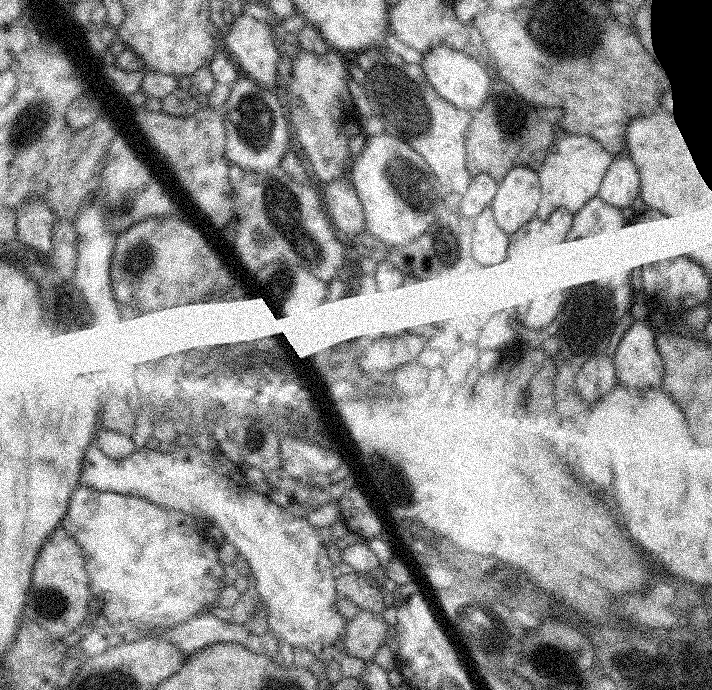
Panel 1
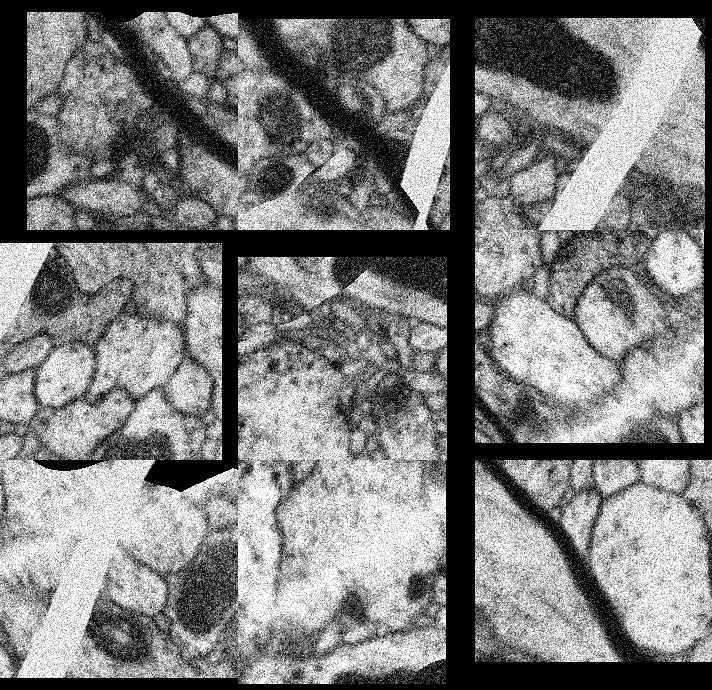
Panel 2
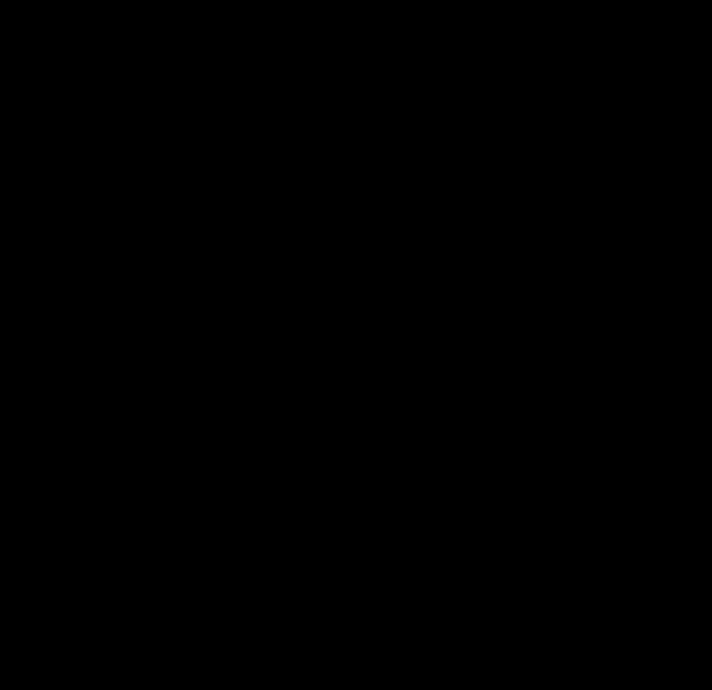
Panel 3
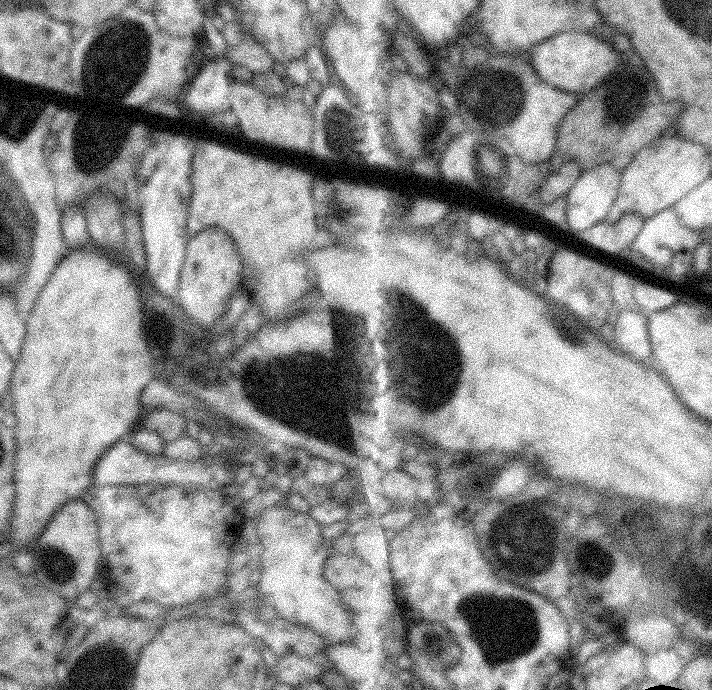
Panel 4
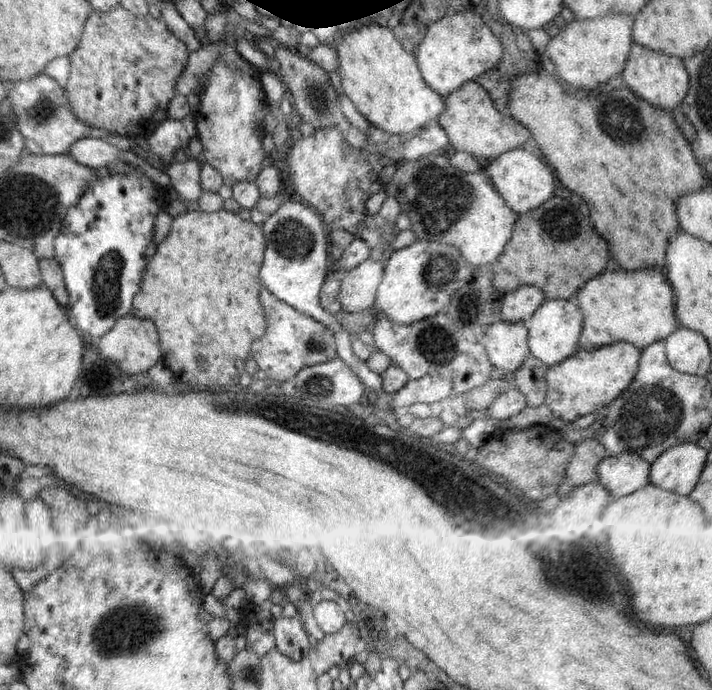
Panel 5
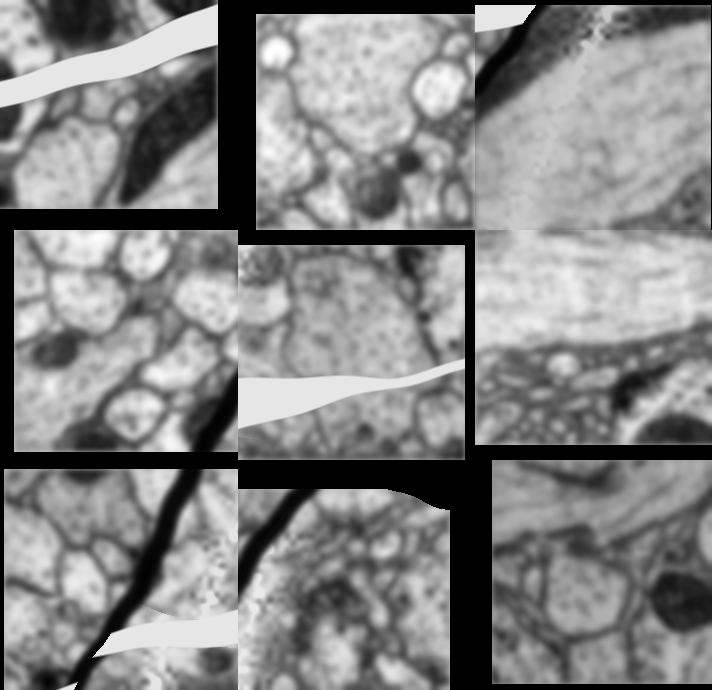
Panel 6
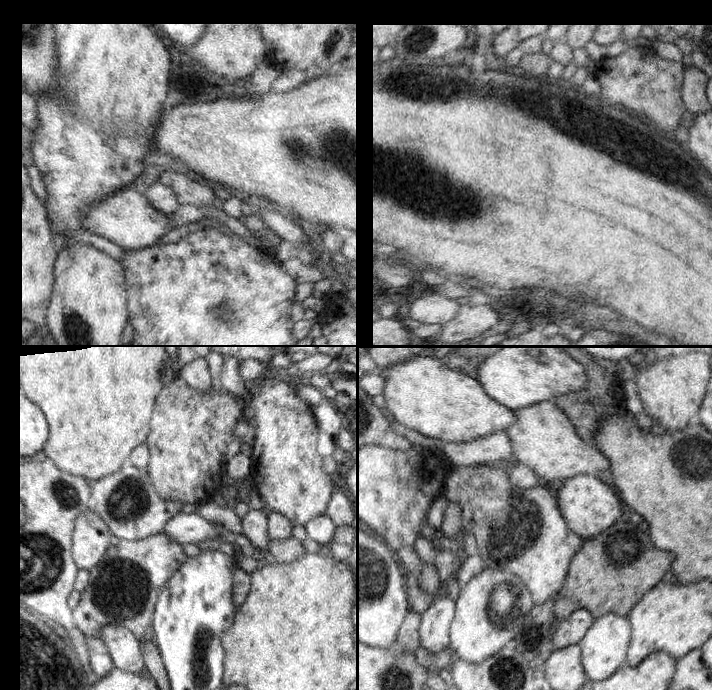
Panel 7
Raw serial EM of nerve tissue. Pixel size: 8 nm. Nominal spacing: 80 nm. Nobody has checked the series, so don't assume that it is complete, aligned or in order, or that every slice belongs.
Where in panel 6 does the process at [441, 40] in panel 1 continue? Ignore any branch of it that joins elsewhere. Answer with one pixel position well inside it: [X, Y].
[194, 355]

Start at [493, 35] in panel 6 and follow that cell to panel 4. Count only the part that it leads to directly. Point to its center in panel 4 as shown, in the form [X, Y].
[624, 298]

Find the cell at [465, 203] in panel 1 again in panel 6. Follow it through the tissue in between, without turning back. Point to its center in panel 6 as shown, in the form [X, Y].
[116, 561]

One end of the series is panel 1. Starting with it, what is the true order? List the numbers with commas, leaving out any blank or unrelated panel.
1, 4, 2, 7, 5, 6

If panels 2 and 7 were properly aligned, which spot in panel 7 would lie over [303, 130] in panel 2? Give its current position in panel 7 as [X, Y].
[413, 686]

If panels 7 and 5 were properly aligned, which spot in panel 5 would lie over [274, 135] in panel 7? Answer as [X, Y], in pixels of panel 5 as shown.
[156, 437]

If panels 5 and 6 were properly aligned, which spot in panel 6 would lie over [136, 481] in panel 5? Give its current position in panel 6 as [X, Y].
[653, 312]

